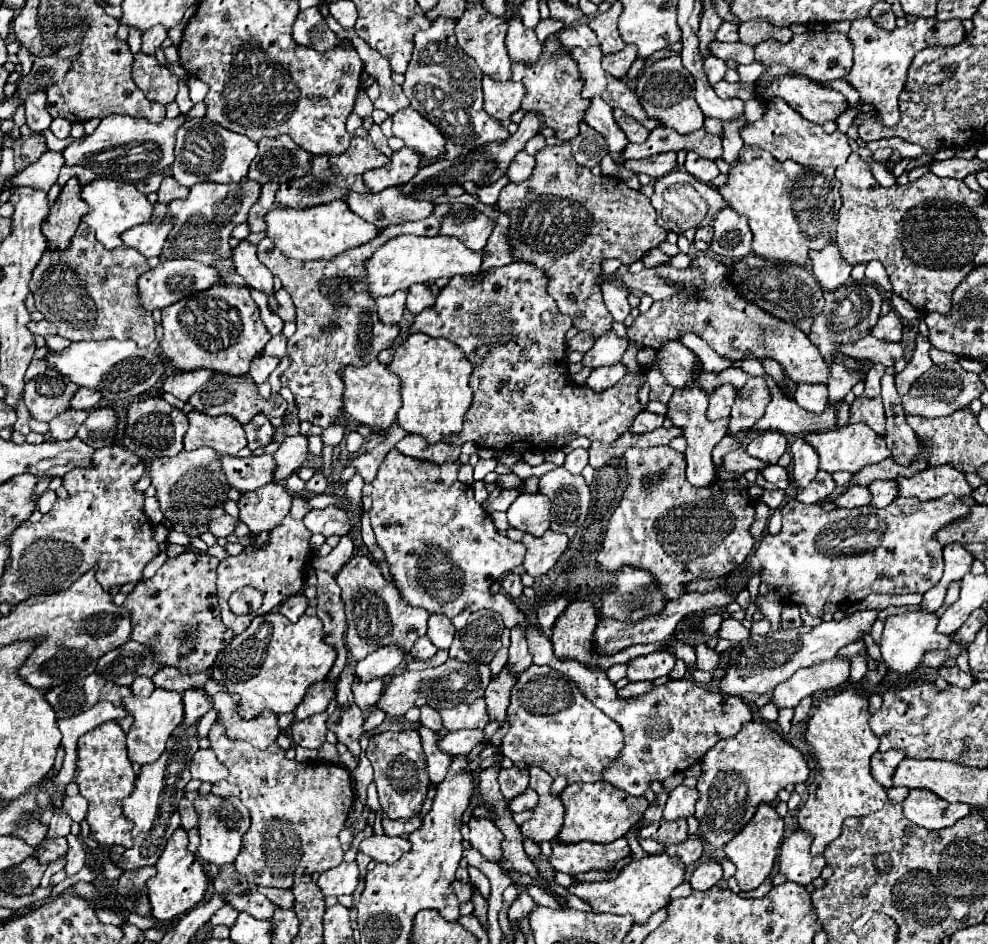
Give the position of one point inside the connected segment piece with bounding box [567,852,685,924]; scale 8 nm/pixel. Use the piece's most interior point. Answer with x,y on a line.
643,886

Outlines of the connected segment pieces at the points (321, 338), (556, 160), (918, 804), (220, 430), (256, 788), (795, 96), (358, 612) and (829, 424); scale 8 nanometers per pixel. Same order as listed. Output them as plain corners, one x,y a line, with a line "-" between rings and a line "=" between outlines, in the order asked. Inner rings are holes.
449,204
435,206
431,216
427,216
421,222
403,222
397,226
387,226
385,232
371,242
351,248
347,252
337,254
331,260
291,260
283,256
269,238
263,238
257,248
259,248
259,260
271,270
271,274
279,276
283,282
283,288
291,294
293,304
297,308
297,332
289,338
287,342
287,354
291,358
289,368
281,374
281,386
289,388
295,396
295,402
299,404
299,420
307,420
311,424
317,424
321,428
331,426
339,418
339,410
343,406
343,382
337,374
341,366
363,366
369,364
371,360
377,358
377,354
393,344
393,340
399,334
399,326
385,326
377,318
377,308
375,300
369,298
365,292
357,294
351,290
349,280
355,280
365,274
363,262
379,248
383,246
389,238
399,236
399,234
419,234
419,236
435,236
439,234
439,224
441,218
449,212
-
327,278
335,290
339,292
341,300
345,302
343,308
335,308
327,296
319,292
321,280
-
319,314
325,318
327,324
335,322
333,330
323,332
327,324
319,326
=
569,144
545,146
537,152
535,160
537,164
529,180
521,184
509,182
499,194
497,206
511,220
507,240
511,240
511,248
515,248
515,256
519,256
519,260
539,266
549,276
547,292
557,302
557,308
573,320
573,326
599,338
607,334
613,324
599,288
601,262
605,258
617,258
623,266
629,266
641,260
651,248
659,246
665,240
665,230
657,224
657,212
647,196
631,190
621,178
591,174
591,170
573,160
-
569,294
573,294
573,302
569,300
=
911,790
909,796
903,800
903,814
911,822
927,830
941,830
941,828
953,826
969,812
971,812
971,806
949,804
929,790
=
193,410
187,414
187,418
189,430
183,438
185,450
209,446
221,456
237,456
237,452
247,446
243,426
231,416
207,416
=
217,722
211,726
207,738
215,756
221,760
221,764
229,768
229,776
213,784
211,792
217,796
239,796
239,800
247,806
251,814
251,828
243,836
243,848
235,860
237,872
241,872
247,878
247,882
253,882
257,886
291,888
295,876
325,872
343,862
343,850
337,834
343,828
355,798
351,774
345,768
325,762
301,764
297,760
287,760
283,748
277,742
269,744
269,748
265,750
255,750
245,742
225,738
225,730
=
779,76
767,86
763,86
763,98
771,102
773,98
783,98
795,112
815,124
827,120
837,120
847,108
845,96
835,90
825,90
809,78
803,76
=
353,556
337,574
337,584
341,586
345,612
347,612
347,634
345,644
351,654
365,656
387,644
399,644
403,650
411,650
417,638
427,632
427,616
423,608
407,604
393,582
387,582
379,568
369,556
=
767,378
767,382
769,382
769,388
773,392
771,404
767,406
763,418
759,418
755,422
755,428
749,428
747,432
733,434
735,440
739,440
739,442
751,440
751,436
755,436
757,432
777,430
777,428
789,428
789,430
779,430
779,432
787,432
787,434
795,434
795,436
803,436
803,434
809,434
809,432
823,432
823,430
835,428
835,410
831,406
825,412
821,412
821,414
807,412
807,410
799,408
799,404
795,404
793,398
787,398
777,388
773,378

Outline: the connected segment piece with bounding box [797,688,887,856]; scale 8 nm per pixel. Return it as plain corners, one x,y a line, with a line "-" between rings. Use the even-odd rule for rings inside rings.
843,688
839,694
831,694
825,700
819,702
813,718
807,724
805,740
813,752
813,760
817,762
817,778
809,788
809,798
805,804
799,808
797,820
799,828
807,832
813,842
811,842
811,856
821,856
827,848
827,844
835,838
839,838
841,824
847,816
863,816
881,810
887,804
887,788
883,788
871,774
869,768
869,758
877,752
879,740
869,728
869,712
867,712
867,694
857,690
857,688

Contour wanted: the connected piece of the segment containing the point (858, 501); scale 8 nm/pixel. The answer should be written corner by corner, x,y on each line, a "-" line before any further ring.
849,486
843,494
839,494
833,504
841,506
841,508
857,508
857,506
865,506
871,502
871,492
863,486

